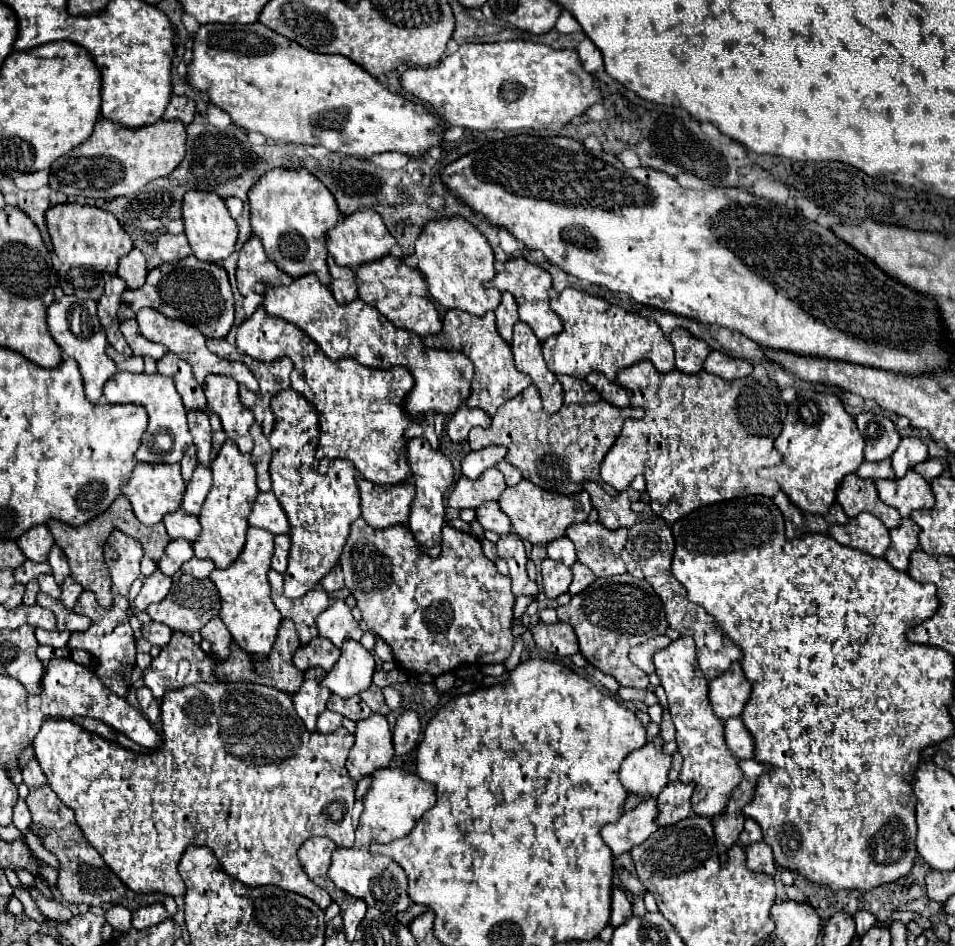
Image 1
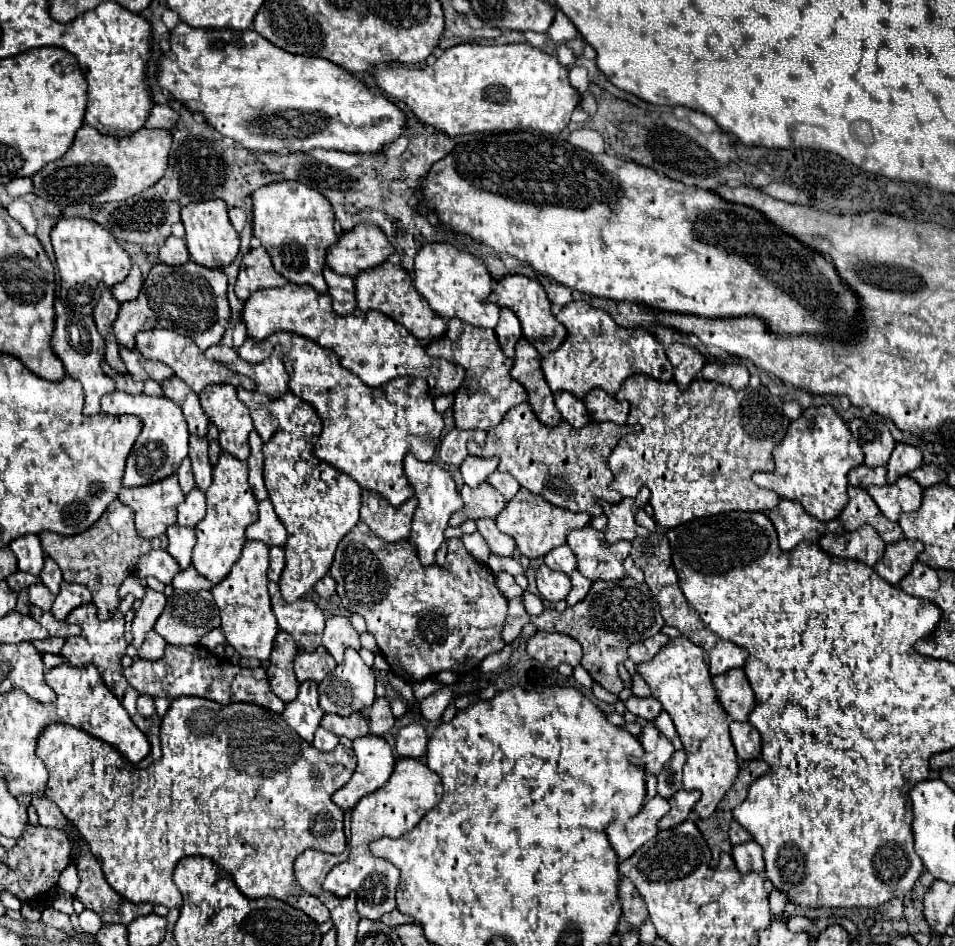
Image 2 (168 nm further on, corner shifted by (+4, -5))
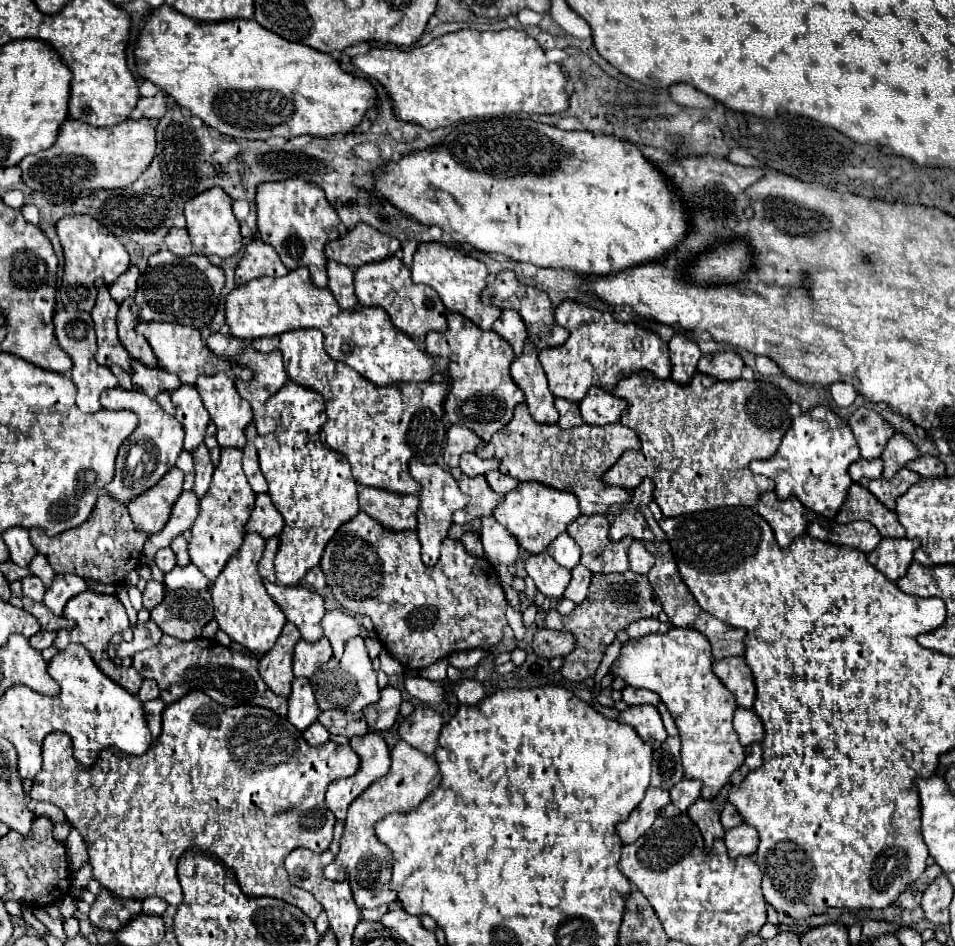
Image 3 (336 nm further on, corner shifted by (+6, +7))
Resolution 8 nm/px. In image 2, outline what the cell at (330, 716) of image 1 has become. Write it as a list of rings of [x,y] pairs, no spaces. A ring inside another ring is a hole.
[[[318,728],[318,730],[316,730],[314,742],[312,742],[314,748],[318,748],[318,750],[322,750],[322,752],[330,752],[330,750],[336,748],[336,744],[338,744],[338,736],[336,736],[336,734],[332,734],[332,732],[324,730],[324,728]]]

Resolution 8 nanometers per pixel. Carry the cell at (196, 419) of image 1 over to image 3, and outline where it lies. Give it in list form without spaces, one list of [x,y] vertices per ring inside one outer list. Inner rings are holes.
[[[202,444],[202,448],[196,448],[192,452],[194,456],[194,468],[196,468],[196,484],[194,484],[194,494],[198,498],[202,498],[206,492],[208,492],[208,486],[212,482],[212,472],[214,472],[214,466],[210,462],[210,454],[208,454],[208,448]]]

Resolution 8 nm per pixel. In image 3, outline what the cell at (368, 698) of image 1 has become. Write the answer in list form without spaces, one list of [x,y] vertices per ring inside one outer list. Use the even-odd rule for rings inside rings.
[[[386,686],[382,690],[380,700],[374,706],[368,706],[364,710],[370,728],[372,730],[390,730],[394,726],[394,722],[398,720],[400,704],[402,704],[400,690],[394,686]]]

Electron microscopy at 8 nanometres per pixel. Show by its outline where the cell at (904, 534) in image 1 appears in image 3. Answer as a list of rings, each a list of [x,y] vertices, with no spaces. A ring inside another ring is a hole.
[[[884,538],[870,554],[868,562],[878,568],[888,580],[896,582],[902,578],[912,564],[912,554],[916,550],[916,540],[906,538]]]

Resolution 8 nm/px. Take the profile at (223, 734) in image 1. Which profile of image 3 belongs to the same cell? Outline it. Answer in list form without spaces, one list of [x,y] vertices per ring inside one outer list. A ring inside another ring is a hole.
[[[190,692],[188,696],[184,696],[182,700],[178,700],[176,704],[166,706],[164,714],[162,714],[162,734],[160,738],[148,748],[148,752],[144,752],[142,756],[130,756],[124,752],[118,752],[115,747],[102,750],[96,758],[96,764],[92,768],[84,768],[82,764],[78,764],[72,756],[72,744],[70,744],[70,736],[68,734],[48,734],[42,746],[42,770],[38,772],[38,776],[32,782],[32,790],[30,790],[30,798],[38,800],[38,802],[50,802],[54,806],[58,806],[68,820],[72,822],[72,826],[80,832],[80,836],[84,838],[86,848],[90,850],[90,866],[94,872],[94,880],[110,890],[112,894],[120,896],[120,898],[134,898],[134,900],[144,900],[148,896],[158,896],[162,900],[166,900],[172,906],[180,906],[182,904],[182,887],[177,877],[177,864],[180,856],[188,850],[188,848],[202,848],[208,850],[212,854],[216,854],[226,866],[230,866],[236,872],[238,884],[242,888],[242,892],[246,896],[272,896],[278,900],[284,900],[292,906],[298,906],[310,920],[316,920],[318,914],[322,912],[320,902],[310,896],[310,892],[296,888],[290,884],[288,874],[284,870],[284,858],[294,850],[294,848],[310,848],[316,852],[324,852],[328,850],[330,842],[332,842],[332,828],[336,824],[336,818],[332,816],[332,812],[328,812],[326,804],[324,804],[324,794],[326,788],[332,780],[338,778],[348,778],[354,776],[360,768],[360,760],[358,754],[346,744],[334,744],[334,742],[326,742],[322,746],[310,746],[308,742],[304,742],[302,732],[296,730],[288,720],[276,716],[276,712],[268,710],[268,708],[252,708],[252,706],[236,706],[236,708],[224,708],[222,704],[216,704],[212,698],[208,698],[206,694],[200,692]]]

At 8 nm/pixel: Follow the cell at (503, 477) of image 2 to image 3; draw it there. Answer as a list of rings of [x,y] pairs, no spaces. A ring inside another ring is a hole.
[[[494,470],[494,472],[488,472],[486,474],[486,480],[490,484],[490,488],[498,494],[508,494],[510,490],[514,490],[518,486],[518,480],[512,480],[510,476],[504,476],[502,472]]]

